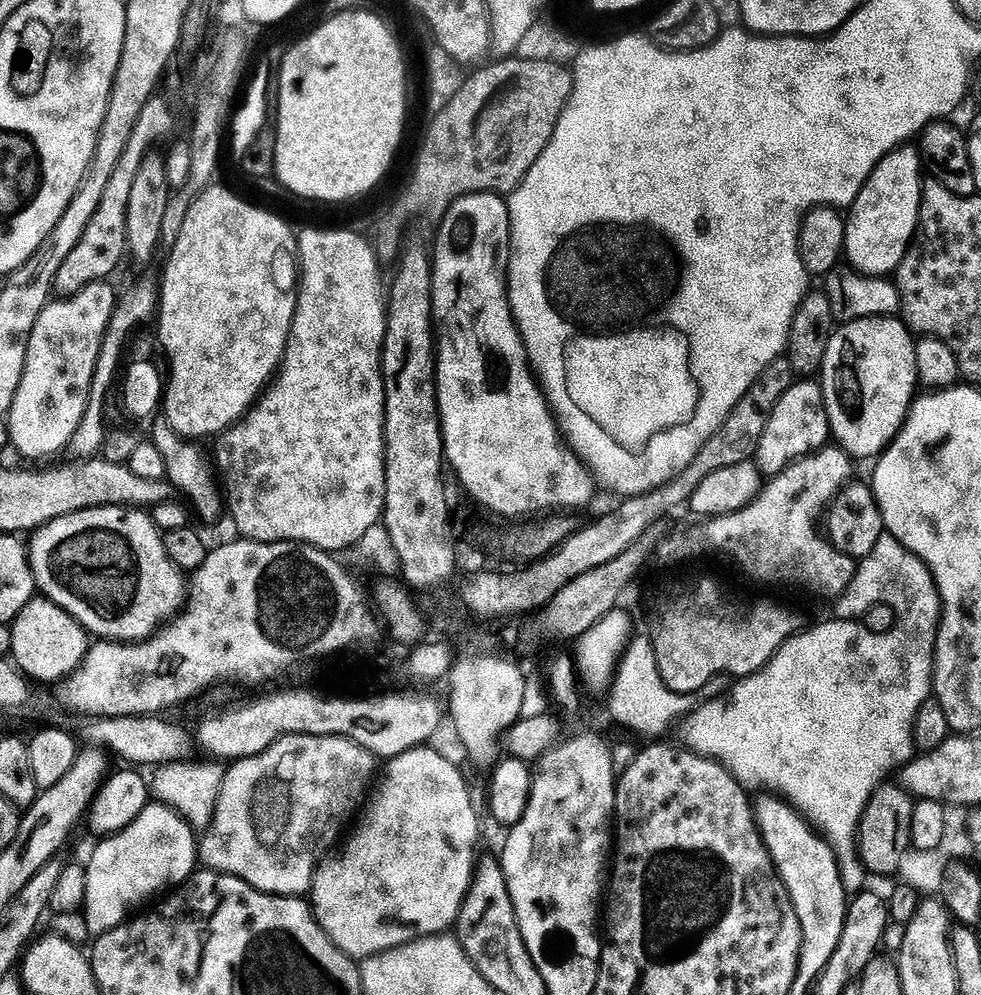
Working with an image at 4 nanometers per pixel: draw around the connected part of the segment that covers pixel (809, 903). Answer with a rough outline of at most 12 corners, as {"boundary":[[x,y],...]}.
{"boundary":[[775,794],[760,837],[802,926],[798,973],[821,974],[850,901],[838,856]]}

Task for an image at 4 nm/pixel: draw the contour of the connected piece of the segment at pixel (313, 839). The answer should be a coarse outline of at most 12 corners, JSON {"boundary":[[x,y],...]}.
{"boundary":[[286,736],[225,771],[209,871],[303,897],[377,757]]}

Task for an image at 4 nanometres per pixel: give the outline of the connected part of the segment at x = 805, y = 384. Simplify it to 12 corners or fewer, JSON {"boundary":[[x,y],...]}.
{"boundary":[[800,380],[778,400],[754,463],[771,478],[827,445],[824,392]]}

